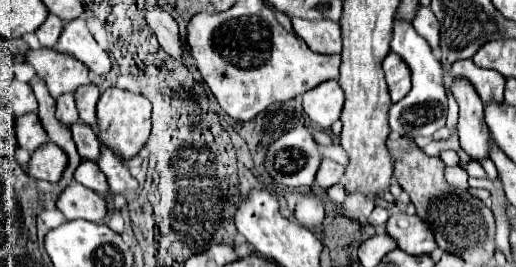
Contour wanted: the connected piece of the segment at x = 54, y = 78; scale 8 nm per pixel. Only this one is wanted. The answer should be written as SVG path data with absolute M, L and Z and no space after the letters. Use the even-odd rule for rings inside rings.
M40 48L30 50L26 62L30 62L36 68L36 74L44 78L50 96L54 98L62 94L74 94L80 86L90 84L88 66L84 66L76 58L70 58L68 54L58 54L56 50Z

